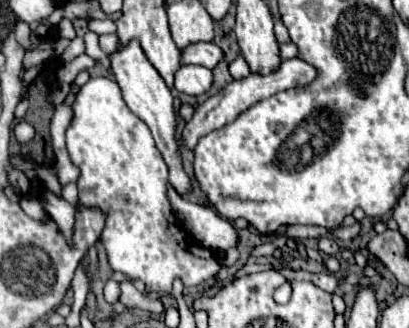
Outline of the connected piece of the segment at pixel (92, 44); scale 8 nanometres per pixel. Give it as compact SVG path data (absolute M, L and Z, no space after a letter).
M85 33L83 41L85 41L85 53L87 53L91 59L99 61L99 63L101 63L101 65L103 65L103 67L109 71L109 75L113 75L113 71L111 71L111 65L109 65L109 55L107 55L105 51L101 51L97 35L95 35L95 33Z

